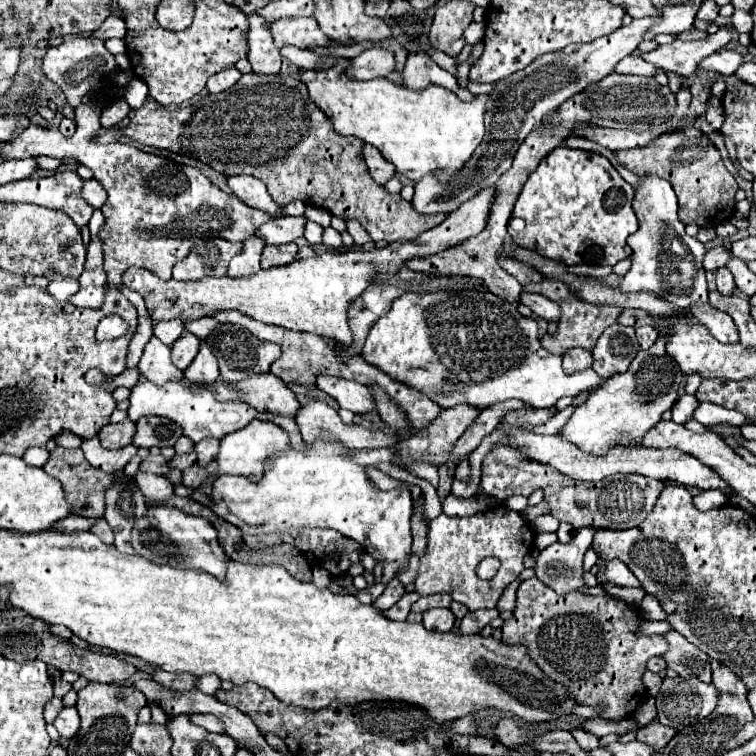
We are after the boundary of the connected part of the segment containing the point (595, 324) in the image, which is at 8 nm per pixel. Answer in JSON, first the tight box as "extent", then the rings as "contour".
{"extent":[523,279,621,355],"contour":[[[545,279],[543,283],[527,283],[527,287],[523,287],[523,291],[533,291],[533,293],[541,293],[545,297],[549,297],[551,301],[559,303],[561,307],[561,317],[559,317],[559,329],[555,335],[549,335],[545,333],[541,337],[541,343],[547,351],[555,353],[555,355],[565,355],[569,349],[573,347],[581,347],[581,349],[587,349],[591,351],[597,343],[597,339],[601,337],[601,333],[617,323],[619,315],[621,315],[621,307],[609,307],[609,305],[589,305],[587,301],[583,301],[575,291],[571,291],[563,281],[549,281]]]}

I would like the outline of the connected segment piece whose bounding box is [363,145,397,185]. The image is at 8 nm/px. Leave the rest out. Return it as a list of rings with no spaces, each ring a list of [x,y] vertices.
[[[363,145],[363,157],[365,157],[365,163],[369,167],[371,177],[379,185],[385,185],[397,173],[395,165],[391,165],[389,161],[385,161],[383,155],[373,145]]]

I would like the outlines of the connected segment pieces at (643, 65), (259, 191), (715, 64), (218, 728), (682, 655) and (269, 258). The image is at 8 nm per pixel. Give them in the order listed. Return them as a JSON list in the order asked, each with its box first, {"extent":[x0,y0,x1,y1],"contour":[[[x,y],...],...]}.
[{"extent":[615,55,659,77],"contour":[[[627,55],[625,59],[621,59],[615,65],[615,73],[623,73],[623,75],[647,75],[647,77],[655,77],[659,69],[635,55]]]},{"extent":[227,175,281,215],"contour":[[[235,175],[227,179],[229,189],[249,207],[267,211],[271,215],[277,215],[281,211],[279,205],[275,205],[275,201],[269,197],[267,187],[257,179],[257,177],[249,177],[249,175]]]},{"extent":[699,49,743,75],"contour":[[[721,49],[709,57],[705,57],[699,67],[705,71],[713,71],[719,75],[733,75],[743,63],[743,57],[737,51],[731,49]]]},{"extent":[189,713,223,733],"contour":[[[193,713],[189,715],[191,723],[207,729],[209,733],[223,733],[223,723],[219,723],[219,719],[215,715],[199,715],[199,713]]]},{"extent":[663,631,711,683],"contour":[[[669,631],[663,637],[669,643],[669,651],[663,655],[669,669],[673,669],[683,679],[695,677],[699,681],[711,683],[711,665],[707,653],[699,651],[699,647],[689,643],[677,631]]]},{"extent":[261,243,297,269],"contour":[[[283,243],[279,247],[265,245],[263,257],[261,257],[261,269],[287,265],[287,263],[291,263],[295,259],[295,255],[297,255],[297,245],[295,243]]]}]

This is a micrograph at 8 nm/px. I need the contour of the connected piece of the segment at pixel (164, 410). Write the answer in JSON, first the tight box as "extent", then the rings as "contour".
{"extent":[129,381,303,447],"contour":[[[143,381],[137,383],[131,389],[131,397],[129,397],[129,419],[131,421],[139,421],[143,415],[159,415],[159,417],[167,417],[175,423],[179,423],[183,427],[183,435],[187,435],[191,441],[199,443],[205,437],[215,437],[215,439],[223,439],[225,435],[243,429],[247,423],[251,423],[253,419],[261,419],[261,421],[271,421],[279,427],[283,427],[289,437],[291,437],[291,445],[295,447],[303,447],[303,439],[299,435],[297,423],[291,417],[281,417],[281,415],[271,415],[271,413],[259,413],[255,411],[251,405],[245,403],[221,403],[213,397],[211,391],[199,391],[193,393],[189,387],[183,387],[175,381],[171,383],[163,383],[163,385],[155,385],[151,381]]]}

